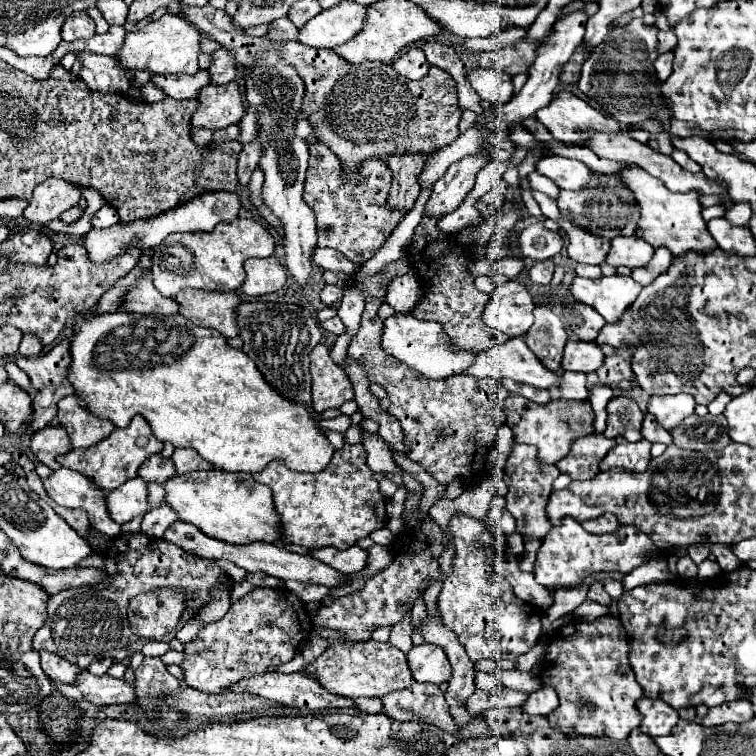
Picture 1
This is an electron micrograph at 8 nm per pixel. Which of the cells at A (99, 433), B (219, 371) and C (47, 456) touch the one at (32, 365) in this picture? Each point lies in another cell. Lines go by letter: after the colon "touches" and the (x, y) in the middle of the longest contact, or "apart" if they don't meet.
A: touches (60, 400)
B: touches (68, 367)
C: touches (41, 428)

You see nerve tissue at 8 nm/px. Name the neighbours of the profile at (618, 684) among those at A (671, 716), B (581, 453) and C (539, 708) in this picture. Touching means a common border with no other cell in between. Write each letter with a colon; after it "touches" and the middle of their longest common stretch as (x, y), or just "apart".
A: touches (638, 711)
B: apart
C: touches (557, 697)

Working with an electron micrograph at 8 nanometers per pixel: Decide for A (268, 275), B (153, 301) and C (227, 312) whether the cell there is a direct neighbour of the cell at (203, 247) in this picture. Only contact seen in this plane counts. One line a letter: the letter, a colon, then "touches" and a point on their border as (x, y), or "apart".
A: touches (244, 269)
B: touches (157, 288)
C: touches (204, 290)

